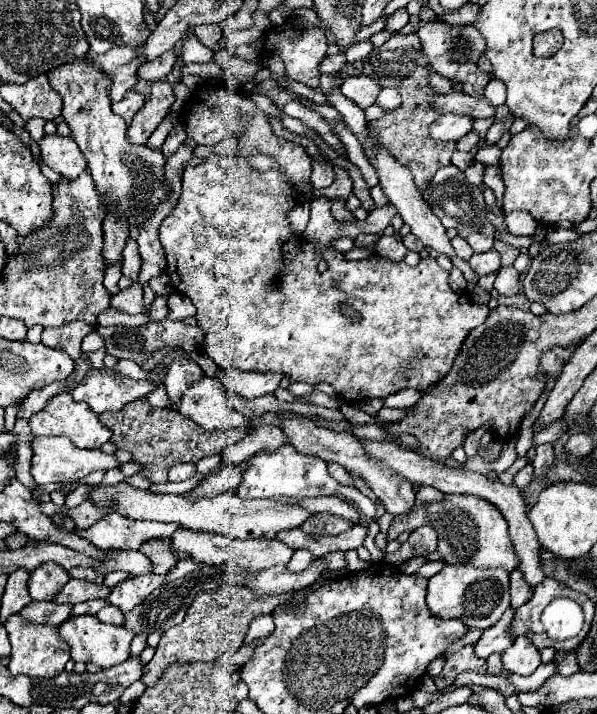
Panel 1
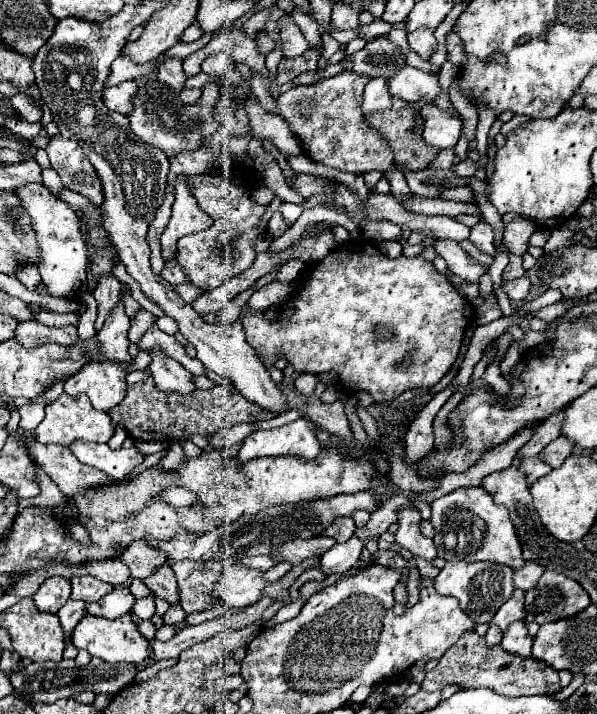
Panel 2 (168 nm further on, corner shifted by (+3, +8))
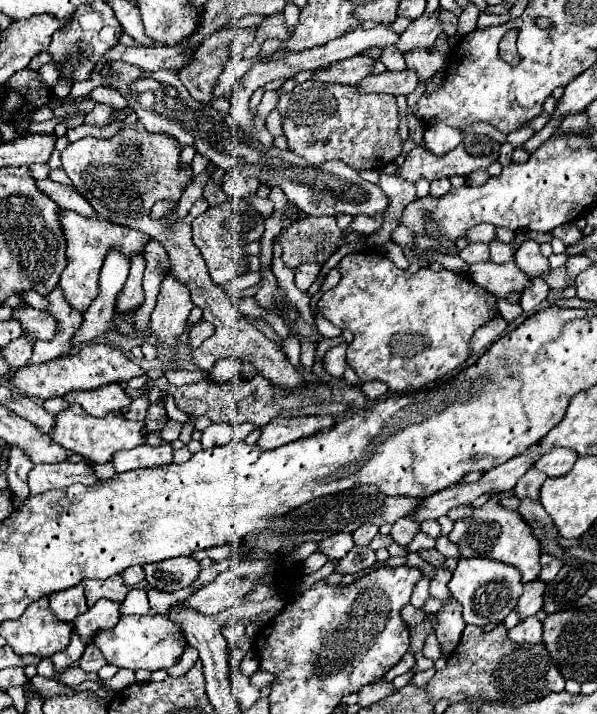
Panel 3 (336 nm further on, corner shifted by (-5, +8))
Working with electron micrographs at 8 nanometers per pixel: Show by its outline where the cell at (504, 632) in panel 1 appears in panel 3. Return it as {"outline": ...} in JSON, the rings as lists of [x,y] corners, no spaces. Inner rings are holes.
{"outline":[[[532,581],[532,583],[524,585],[524,593],[522,593],[522,597],[518,601],[518,607],[516,607],[516,611],[520,613],[520,619],[536,615],[542,609],[544,589],[546,589],[544,581]]]}

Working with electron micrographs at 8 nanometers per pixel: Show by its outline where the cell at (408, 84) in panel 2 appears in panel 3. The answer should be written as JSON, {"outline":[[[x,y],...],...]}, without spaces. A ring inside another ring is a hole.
{"outline":[[[384,71],[380,75],[370,73],[358,83],[360,93],[390,93],[390,95],[410,95],[420,81],[412,71],[402,71],[402,73],[392,73]]]}

